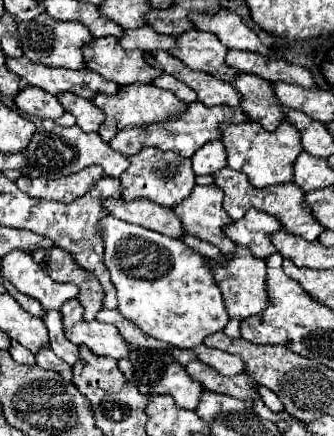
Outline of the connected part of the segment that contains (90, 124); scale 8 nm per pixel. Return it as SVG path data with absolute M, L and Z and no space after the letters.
M59 94L59 102L77 118L77 126L83 128L84 132L97 132L99 124L103 122L103 110L99 110L93 102L75 98L75 94Z

